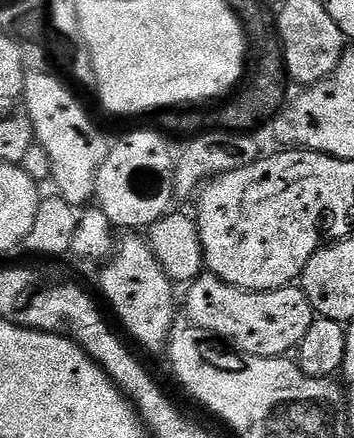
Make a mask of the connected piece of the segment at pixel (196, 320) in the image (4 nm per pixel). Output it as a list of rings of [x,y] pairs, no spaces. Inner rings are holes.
[[[205,272],[188,283],[186,290],[189,291],[185,298],[183,294],[183,310],[189,313],[186,314],[188,321],[204,330],[206,335],[218,334],[226,338],[234,351],[254,354],[256,358],[279,358],[296,351],[315,317],[313,306],[297,284],[281,290],[240,290]]]

